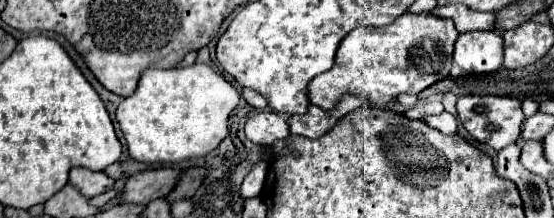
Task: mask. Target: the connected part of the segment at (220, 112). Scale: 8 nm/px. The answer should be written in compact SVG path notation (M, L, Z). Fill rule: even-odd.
M193 63L183 69L145 69L139 77L137 91L117 107L117 121L125 135L129 155L143 163L177 163L183 159L205 157L227 137L227 119L239 105L239 97L239 89L205 63Z

